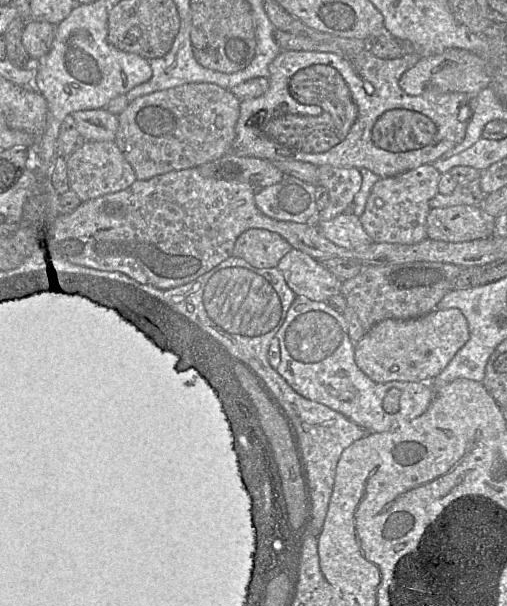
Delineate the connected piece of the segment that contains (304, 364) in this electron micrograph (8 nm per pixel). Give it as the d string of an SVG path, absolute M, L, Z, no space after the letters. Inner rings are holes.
M297 295L275 336L279 340L281 354L281 361L276 370L287 383L298 394L342 413L368 433L395 430L421 416L432 402L432 389L428 387L427 381L376 383L371 380L356 365L354 358L356 343L350 339L346 319L342 313L335 311L326 301L313 301L305 296ZM392 389L399 390L399 410L395 413L388 413L383 408L383 401Z

